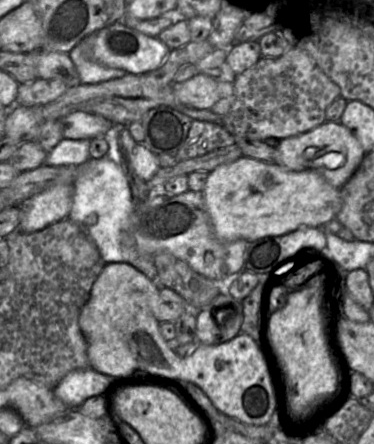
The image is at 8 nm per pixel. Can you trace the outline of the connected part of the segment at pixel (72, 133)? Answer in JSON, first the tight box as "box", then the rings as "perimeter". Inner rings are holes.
{"box":[60,110,113,139],"perimeter":[[[74,110],[60,118],[63,126],[63,136],[67,139],[95,139],[103,136],[113,125],[113,123],[105,117]]]}

